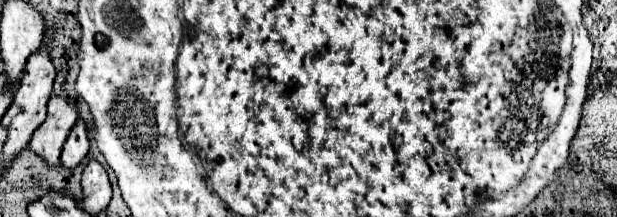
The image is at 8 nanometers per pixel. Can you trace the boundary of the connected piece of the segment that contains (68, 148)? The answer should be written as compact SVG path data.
M82 119L76 121L76 125L72 127L66 143L64 143L64 149L62 149L62 165L64 167L76 167L82 163L82 159L88 155L88 147L90 147L90 141L88 141L88 131L86 131L86 123Z

